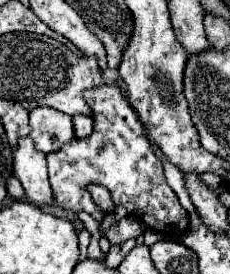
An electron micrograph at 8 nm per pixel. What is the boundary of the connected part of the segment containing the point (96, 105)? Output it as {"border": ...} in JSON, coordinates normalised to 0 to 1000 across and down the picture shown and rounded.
{"border":[[[491,303],[370,332],[370,369],[404,391],[404,493],[370,507],[317,507],[300,536],[204,566],[213,653],[248,748],[317,785],[370,770],[413,807],[448,807],[457,770],[430,763],[378,690],[387,675],[439,675],[474,690],[491,748],[535,748],[561,792],[604,792],[665,843],[796,858],[822,828],[822,785],[787,755],[761,697],[726,675],[709,595],[665,558],[657,522],[630,500],[622,449],[535,354],[517,310]]]}

